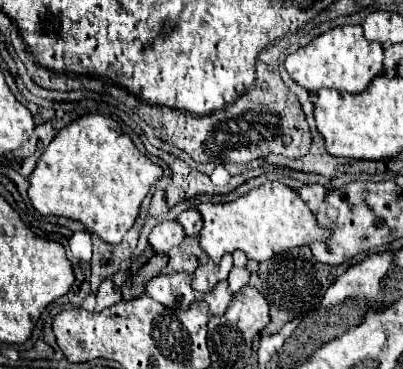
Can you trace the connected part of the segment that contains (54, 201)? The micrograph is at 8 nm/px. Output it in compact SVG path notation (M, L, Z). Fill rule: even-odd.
M88 114L66 128L62 128L50 146L42 152L38 158L38 164L34 172L30 174L28 182L28 196L32 206L46 216L64 216L70 220L76 220L86 226L88 232L100 236L108 244L118 244L124 234L132 228L134 220L138 218L138 210L146 194L150 192L150 186L156 184L156 180L162 176L162 168L154 164L150 158L146 158L130 140L128 134L124 134L116 120L102 116L102 114Z

